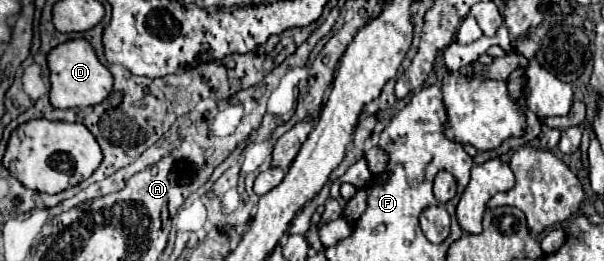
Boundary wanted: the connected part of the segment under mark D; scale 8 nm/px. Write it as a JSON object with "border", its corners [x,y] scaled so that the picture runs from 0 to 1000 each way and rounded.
{"border":[[[121,149],[81,203],[81,303],[84,303],[84,402],[94,418],[118,410],[154,410],[187,349],[187,287],[167,249],[151,165],[141,149]]]}

